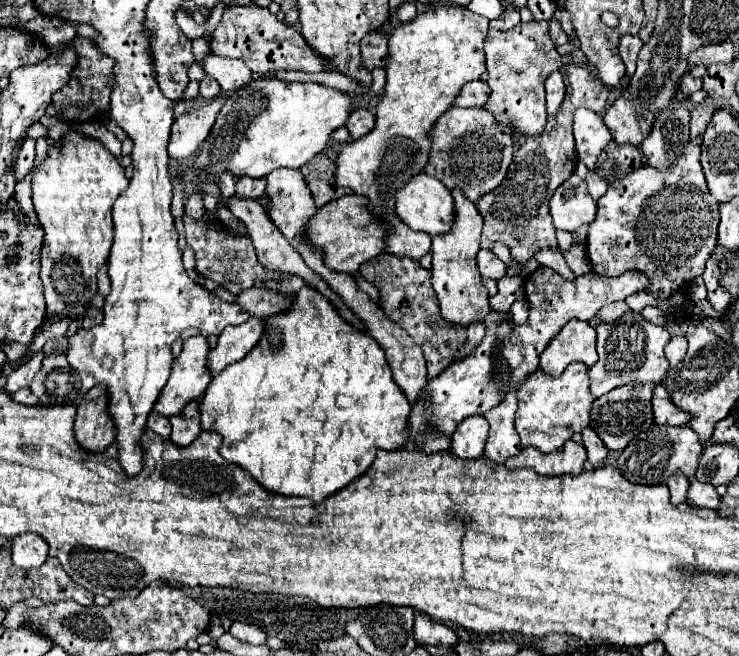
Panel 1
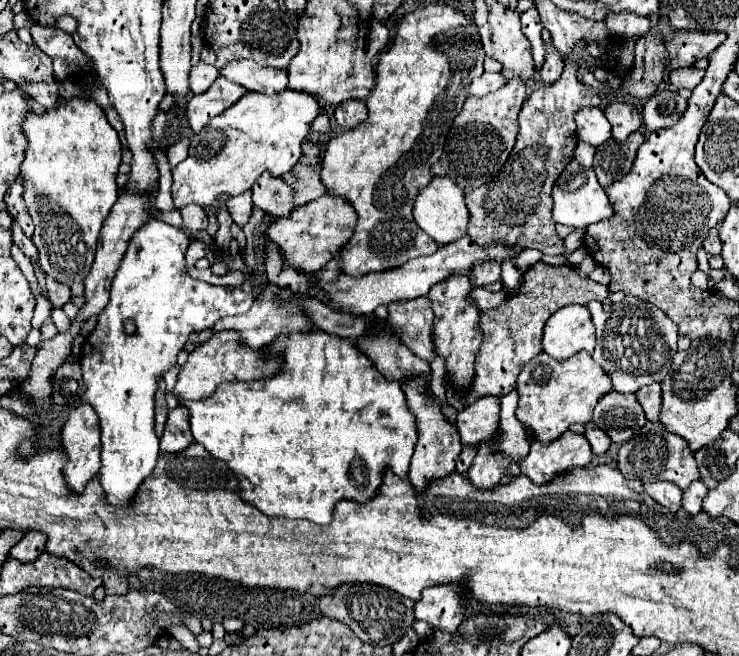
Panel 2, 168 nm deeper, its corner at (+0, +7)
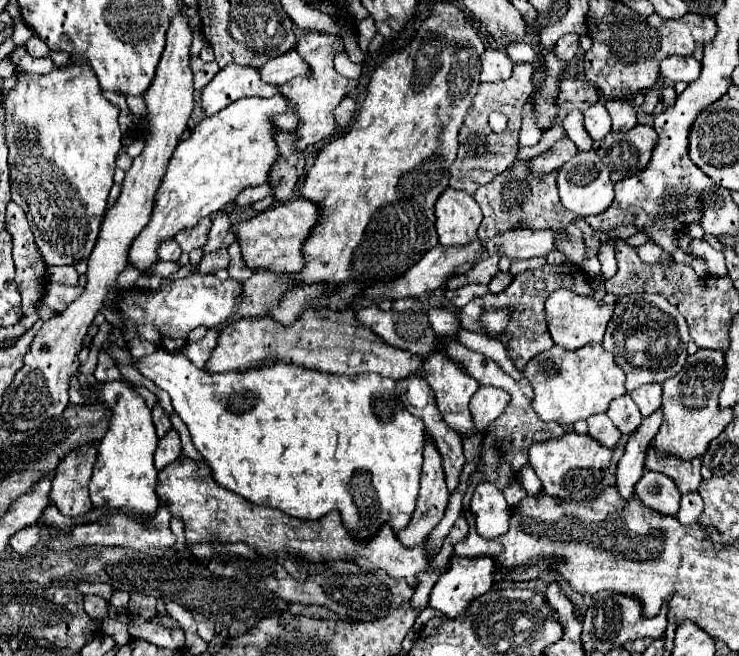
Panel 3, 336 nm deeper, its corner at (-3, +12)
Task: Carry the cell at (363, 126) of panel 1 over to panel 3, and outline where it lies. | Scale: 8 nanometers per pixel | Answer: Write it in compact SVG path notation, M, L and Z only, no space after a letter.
M343 98L341 104L335 108L335 122L339 126L347 126L353 118L353 112L355 112L355 100L353 98Z

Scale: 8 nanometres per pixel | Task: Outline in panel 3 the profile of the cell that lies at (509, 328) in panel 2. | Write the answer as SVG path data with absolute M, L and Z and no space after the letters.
M545 264L543 268L535 268L535 270L523 270L515 276L513 284L501 292L501 294L487 294L487 296L479 296L475 300L471 300L469 304L463 306L461 310L461 326L471 330L471 332L483 332L481 324L479 324L479 316L481 312L485 312L487 308L501 308L501 306L509 306L511 308L511 320L503 332L503 336L499 336L499 340L507 346L509 356L513 358L515 366L523 372L527 362L531 358L535 358L537 354L545 352L547 348L553 346L553 340L549 336L547 324L545 324L545 300L551 292L559 290L563 286L563 282L569 282L569 288L577 294L583 296L593 296L593 288L589 284L589 280L583 276L583 272L575 266L575 264L561 264L561 266L551 266Z

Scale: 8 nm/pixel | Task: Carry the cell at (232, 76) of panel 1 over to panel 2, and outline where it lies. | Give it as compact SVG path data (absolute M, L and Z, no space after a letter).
M248 59L230 61L226 67L220 69L220 75L232 83L246 87L248 91L260 91L260 93L278 93L288 85L286 71L268 69Z

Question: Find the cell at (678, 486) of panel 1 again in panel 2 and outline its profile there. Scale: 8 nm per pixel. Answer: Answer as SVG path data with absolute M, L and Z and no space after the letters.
M652 483L652 485L644 485L644 489L656 503L668 507L670 511L680 509L682 489L678 485L674 485L674 483Z

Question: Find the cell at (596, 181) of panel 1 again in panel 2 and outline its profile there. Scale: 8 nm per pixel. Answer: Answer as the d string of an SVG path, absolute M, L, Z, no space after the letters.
M582 141L578 143L576 151L574 151L574 159L582 165L582 167L592 167L592 159L594 159L594 149L590 145L584 145Z

